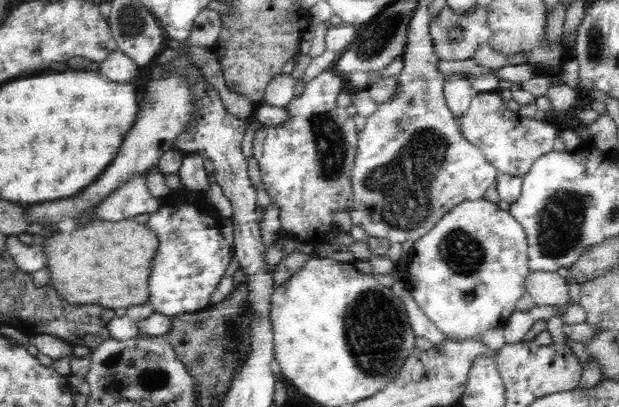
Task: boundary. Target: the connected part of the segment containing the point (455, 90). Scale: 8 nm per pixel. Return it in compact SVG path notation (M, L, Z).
M445 70L444 98L452 116L457 119L469 109L470 101L477 92L472 88L471 79L460 78L460 73Z

